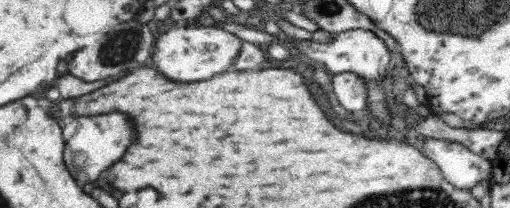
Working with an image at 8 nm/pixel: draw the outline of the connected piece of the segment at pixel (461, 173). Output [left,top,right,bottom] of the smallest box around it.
[423,138,492,190]

